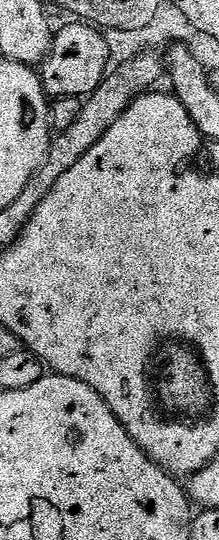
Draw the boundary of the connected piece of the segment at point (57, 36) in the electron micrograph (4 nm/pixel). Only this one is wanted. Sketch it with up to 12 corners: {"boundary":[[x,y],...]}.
{"boundary":[[68,21],[39,64],[45,95],[80,99],[112,63],[105,32]]}

